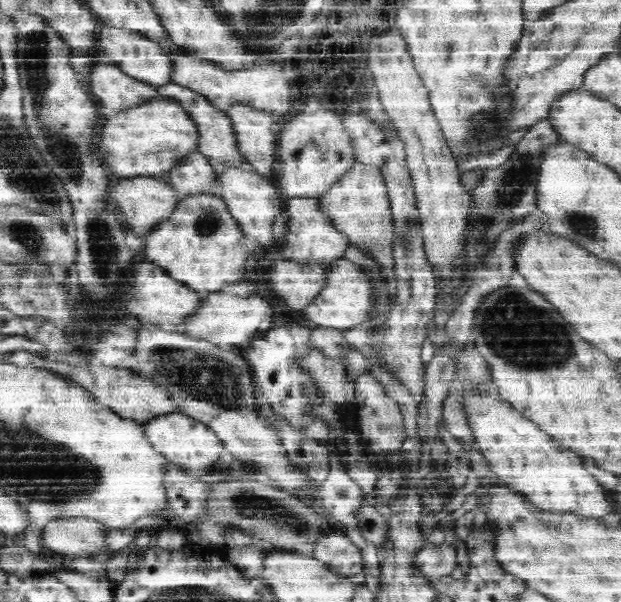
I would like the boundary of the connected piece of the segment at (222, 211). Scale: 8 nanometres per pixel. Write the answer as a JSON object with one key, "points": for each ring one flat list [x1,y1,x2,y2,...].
{"points":[[199,194,183,199,180,208,145,237,149,242,145,244,147,258,165,266,167,272,171,272,171,276,175,276,177,280,191,284,191,288,199,288,199,292,221,292,225,284,249,278,247,260,255,251,245,244,244,229,229,209,227,202,220,195]]}

